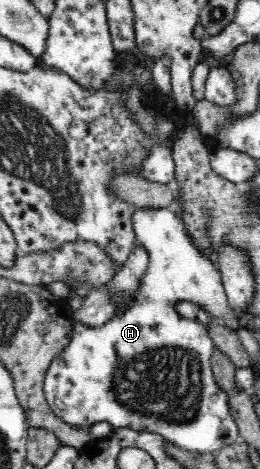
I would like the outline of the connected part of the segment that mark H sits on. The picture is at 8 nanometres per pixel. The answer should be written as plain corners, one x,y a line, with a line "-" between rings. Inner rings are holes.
137,208
132,219
149,259
145,273
139,277
139,287
129,297
109,291
109,300
117,311
105,325
82,332
75,324
71,341
55,356
47,370
44,394
50,408
65,423
75,427
88,430
97,421
108,421
115,428
159,434
171,444
190,452
214,453
241,439
238,425
213,376
210,359
216,345
208,328
198,321
181,317
176,305
179,302
197,304
234,332
242,327
239,317
228,305
217,263
195,247
181,217
169,208

